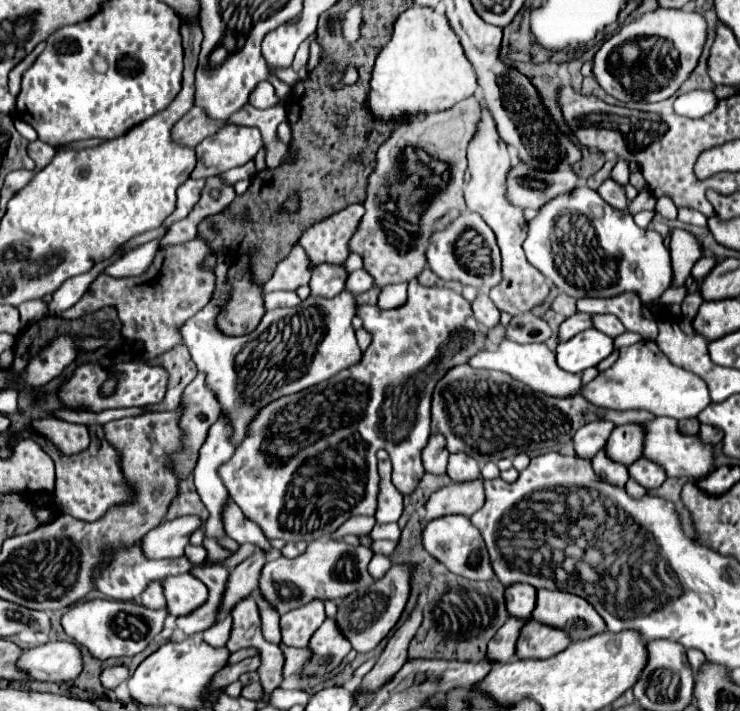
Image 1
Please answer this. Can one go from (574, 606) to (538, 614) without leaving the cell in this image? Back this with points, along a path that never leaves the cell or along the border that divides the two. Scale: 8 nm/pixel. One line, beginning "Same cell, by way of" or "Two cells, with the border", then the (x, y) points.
Same cell, by way of (563, 614)

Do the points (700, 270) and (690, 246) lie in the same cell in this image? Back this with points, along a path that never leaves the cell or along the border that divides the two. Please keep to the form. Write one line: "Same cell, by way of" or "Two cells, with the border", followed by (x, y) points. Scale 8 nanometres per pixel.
Two cells, with the border (692, 276), (691, 272), (693, 266), (698, 261), (701, 261), (705, 256)

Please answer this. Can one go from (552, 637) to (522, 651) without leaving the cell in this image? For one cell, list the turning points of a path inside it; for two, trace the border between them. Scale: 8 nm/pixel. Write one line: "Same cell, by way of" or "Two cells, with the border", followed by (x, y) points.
Same cell, by way of (540, 650)

